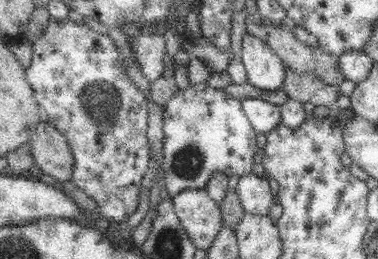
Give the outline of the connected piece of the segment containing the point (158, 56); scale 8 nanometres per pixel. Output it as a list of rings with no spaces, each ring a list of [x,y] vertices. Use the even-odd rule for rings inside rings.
[[[140,33],[132,38],[134,57],[150,81],[158,80],[164,73],[164,56],[166,53],[166,38],[164,35],[146,35]]]

